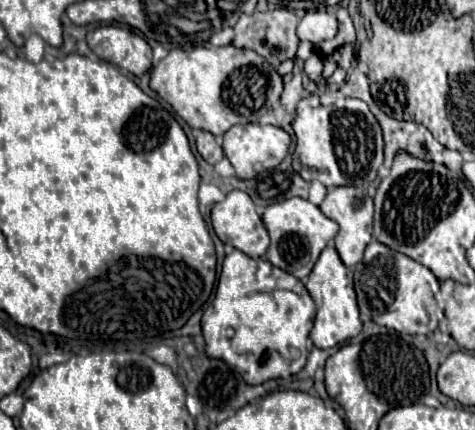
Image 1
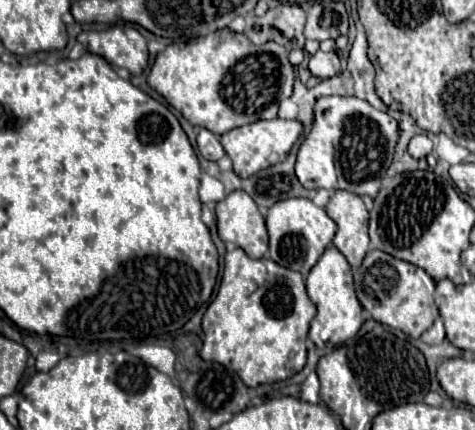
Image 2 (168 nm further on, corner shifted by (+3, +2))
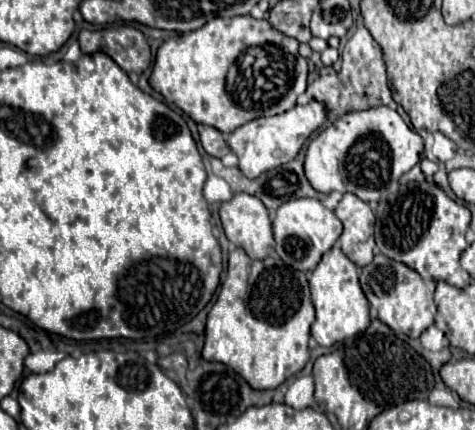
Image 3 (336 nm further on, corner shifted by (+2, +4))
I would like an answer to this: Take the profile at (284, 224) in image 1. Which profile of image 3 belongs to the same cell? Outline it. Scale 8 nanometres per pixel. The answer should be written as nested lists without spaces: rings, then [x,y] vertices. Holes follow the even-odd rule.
[[[324,193],[320,199],[316,197],[300,197],[300,199],[290,199],[286,203],[282,203],[276,209],[276,215],[272,219],[272,231],[274,231],[274,241],[276,241],[276,253],[278,257],[298,269],[298,271],[312,271],[320,257],[336,243],[336,239],[342,233],[342,223],[336,217],[334,209],[328,209],[322,205]]]

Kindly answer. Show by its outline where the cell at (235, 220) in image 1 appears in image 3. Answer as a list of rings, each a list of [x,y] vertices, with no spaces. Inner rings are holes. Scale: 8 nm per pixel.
[[[236,193],[220,205],[220,221],[226,237],[242,247],[250,259],[266,259],[274,251],[272,225],[266,207],[254,195]]]

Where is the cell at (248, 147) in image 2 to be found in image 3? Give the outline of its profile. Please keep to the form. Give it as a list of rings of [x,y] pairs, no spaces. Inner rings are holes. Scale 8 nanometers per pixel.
[[[310,101],[308,105],[292,107],[286,113],[274,115],[274,117],[258,117],[246,125],[240,125],[236,131],[228,135],[228,147],[238,155],[240,159],[240,171],[248,179],[256,179],[264,171],[270,171],[274,167],[280,167],[294,159],[304,145],[304,141],[324,123],[326,109],[318,101]]]

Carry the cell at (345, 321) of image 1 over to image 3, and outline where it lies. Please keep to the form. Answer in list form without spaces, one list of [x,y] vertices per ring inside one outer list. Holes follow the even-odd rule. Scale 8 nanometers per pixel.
[[[334,245],[328,253],[324,253],[318,267],[310,273],[308,281],[310,281],[310,291],[312,291],[312,303],[316,307],[312,337],[316,339],[318,345],[332,347],[334,343],[354,337],[368,327],[370,305],[358,283],[358,267],[342,253],[338,245]]]

